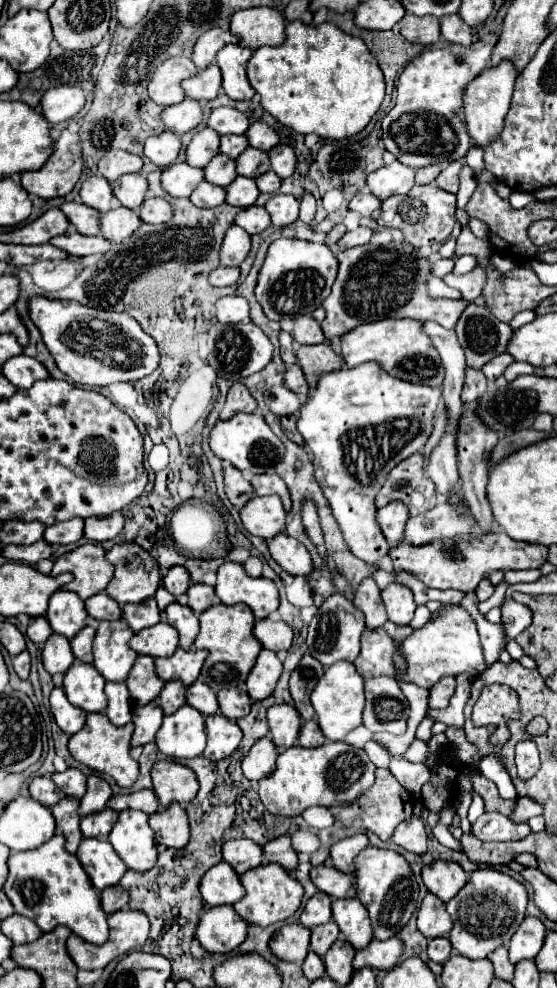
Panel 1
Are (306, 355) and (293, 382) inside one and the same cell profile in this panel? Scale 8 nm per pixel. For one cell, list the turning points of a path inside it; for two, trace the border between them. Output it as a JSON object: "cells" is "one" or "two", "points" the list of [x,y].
{"cells":"two","points":[[297,363],[303,369],[305,378],[307,379],[310,389]]}

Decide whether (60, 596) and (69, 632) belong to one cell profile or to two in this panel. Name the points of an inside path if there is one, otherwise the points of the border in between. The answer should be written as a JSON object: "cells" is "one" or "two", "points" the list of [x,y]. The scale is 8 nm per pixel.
{"cells":"one","points":[[50,614]]}

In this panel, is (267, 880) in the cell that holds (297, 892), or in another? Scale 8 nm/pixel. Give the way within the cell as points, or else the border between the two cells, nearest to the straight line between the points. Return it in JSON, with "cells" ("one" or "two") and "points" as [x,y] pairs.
{"cells":"one","points":[[290,886]]}

